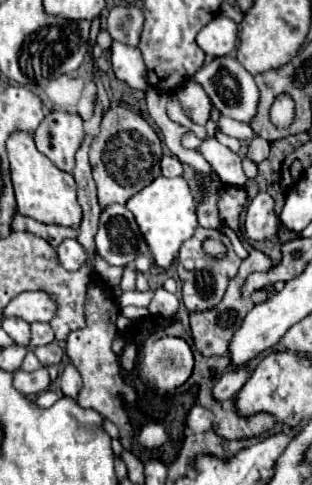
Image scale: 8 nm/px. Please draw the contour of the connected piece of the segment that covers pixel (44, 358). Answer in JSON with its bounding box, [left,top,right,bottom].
[34,341,64,367]

